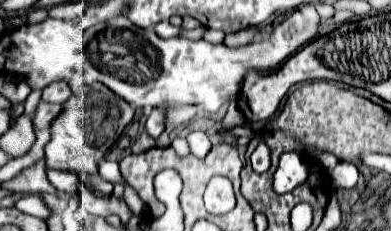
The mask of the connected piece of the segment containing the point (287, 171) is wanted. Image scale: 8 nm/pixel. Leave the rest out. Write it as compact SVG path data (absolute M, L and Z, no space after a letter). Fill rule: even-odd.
M286 152L279 160L278 168L273 176L273 188L277 194L285 194L296 188L298 184L306 182L306 164L304 158L300 162L300 156L296 152Z

